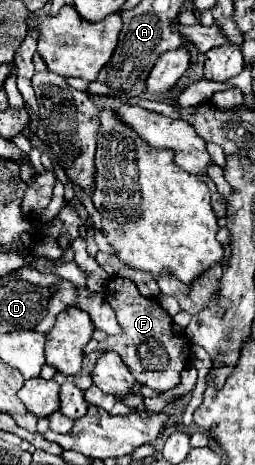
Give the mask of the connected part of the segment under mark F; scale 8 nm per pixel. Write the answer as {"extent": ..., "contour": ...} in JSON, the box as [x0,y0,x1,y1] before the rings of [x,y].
{"extent":[84,276,190,392],"contour":[[[120,276],[110,278],[108,288],[106,288],[106,300],[114,308],[116,318],[120,320],[122,334],[108,336],[102,342],[92,340],[84,348],[84,352],[90,354],[94,350],[114,350],[122,356],[130,374],[140,384],[144,384],[156,392],[172,390],[180,384],[180,372],[188,366],[190,342],[188,342],[188,338],[172,332],[172,318],[168,316],[168,312],[164,312],[160,308],[160,304],[154,298],[144,298],[140,294],[130,294],[130,292],[138,292],[138,288],[132,280],[120,278]]]}

